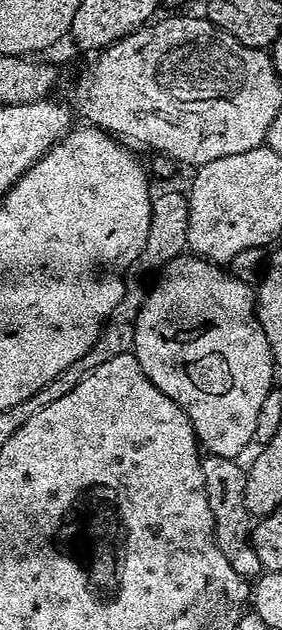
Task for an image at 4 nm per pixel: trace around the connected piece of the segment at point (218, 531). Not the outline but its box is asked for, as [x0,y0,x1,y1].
[200,454,262,581]

